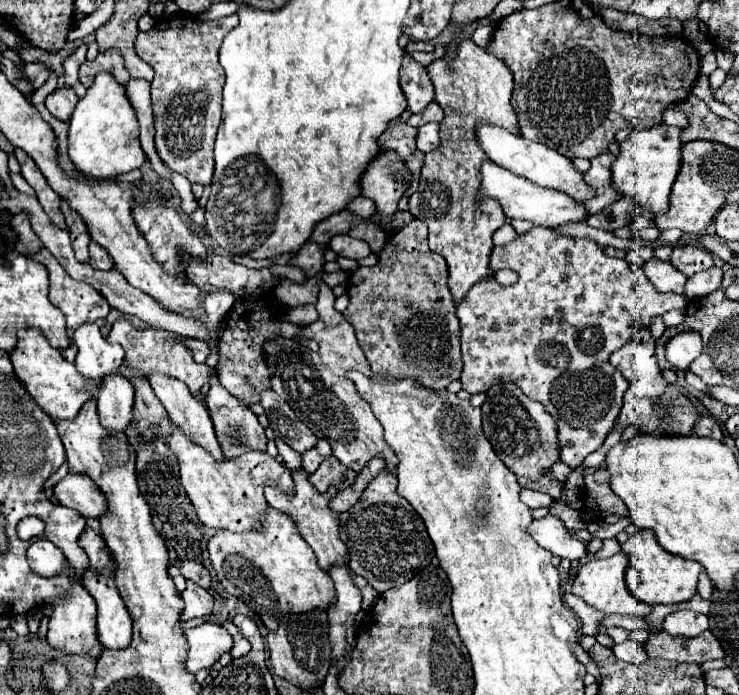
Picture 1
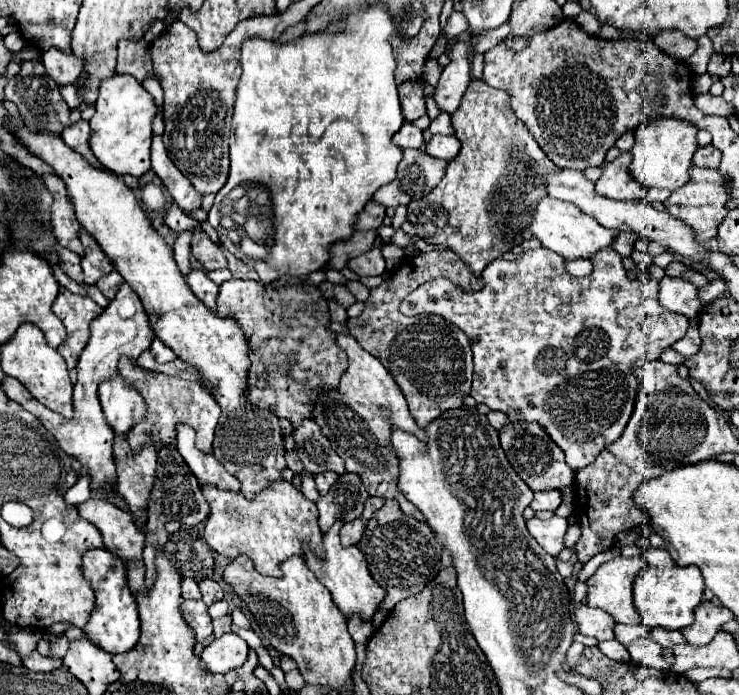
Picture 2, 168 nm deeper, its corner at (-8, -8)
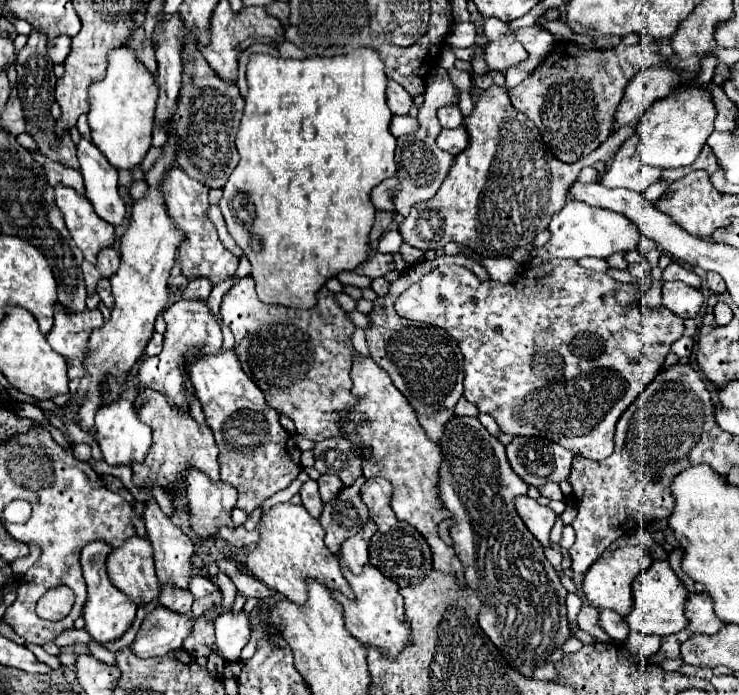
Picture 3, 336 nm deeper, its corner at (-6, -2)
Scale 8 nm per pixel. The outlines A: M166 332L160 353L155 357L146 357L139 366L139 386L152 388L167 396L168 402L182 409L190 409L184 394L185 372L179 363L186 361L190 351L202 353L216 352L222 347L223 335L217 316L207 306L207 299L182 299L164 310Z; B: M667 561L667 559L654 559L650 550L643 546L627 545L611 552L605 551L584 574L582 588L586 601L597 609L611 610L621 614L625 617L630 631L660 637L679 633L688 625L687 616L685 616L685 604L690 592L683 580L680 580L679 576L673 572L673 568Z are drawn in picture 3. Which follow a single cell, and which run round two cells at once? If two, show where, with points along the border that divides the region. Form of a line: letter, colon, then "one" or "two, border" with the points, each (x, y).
A: one
B: two, border (653, 558), (648, 566), (632, 582), (632, 607), (625, 617)

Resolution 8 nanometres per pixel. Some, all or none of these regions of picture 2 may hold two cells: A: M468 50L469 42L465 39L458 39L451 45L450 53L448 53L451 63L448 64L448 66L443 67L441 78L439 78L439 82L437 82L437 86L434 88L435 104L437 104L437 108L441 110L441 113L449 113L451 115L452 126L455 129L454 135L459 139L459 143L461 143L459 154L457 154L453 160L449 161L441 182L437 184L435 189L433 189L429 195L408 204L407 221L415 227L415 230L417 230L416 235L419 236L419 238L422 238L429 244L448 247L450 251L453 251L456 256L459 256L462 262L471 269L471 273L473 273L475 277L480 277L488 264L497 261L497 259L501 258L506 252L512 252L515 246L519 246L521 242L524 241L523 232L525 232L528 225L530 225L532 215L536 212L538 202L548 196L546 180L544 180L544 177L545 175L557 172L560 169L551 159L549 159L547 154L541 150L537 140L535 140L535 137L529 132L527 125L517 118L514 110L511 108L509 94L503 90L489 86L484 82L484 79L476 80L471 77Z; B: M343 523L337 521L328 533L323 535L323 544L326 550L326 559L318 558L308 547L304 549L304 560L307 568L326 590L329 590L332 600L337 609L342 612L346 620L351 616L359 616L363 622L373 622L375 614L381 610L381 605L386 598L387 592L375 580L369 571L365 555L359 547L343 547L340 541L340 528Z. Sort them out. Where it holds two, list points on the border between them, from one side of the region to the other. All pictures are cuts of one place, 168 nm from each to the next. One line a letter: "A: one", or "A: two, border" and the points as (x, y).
A: two, border (472, 78), (464, 91), (458, 107), (451, 115)
B: one

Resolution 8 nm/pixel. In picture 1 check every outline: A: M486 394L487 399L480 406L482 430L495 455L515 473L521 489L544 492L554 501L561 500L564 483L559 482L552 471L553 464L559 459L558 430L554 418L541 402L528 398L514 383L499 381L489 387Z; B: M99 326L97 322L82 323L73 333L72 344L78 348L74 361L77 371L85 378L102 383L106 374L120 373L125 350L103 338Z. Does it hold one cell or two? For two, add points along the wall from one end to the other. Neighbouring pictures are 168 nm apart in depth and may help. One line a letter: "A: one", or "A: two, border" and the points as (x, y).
A: one
B: one

